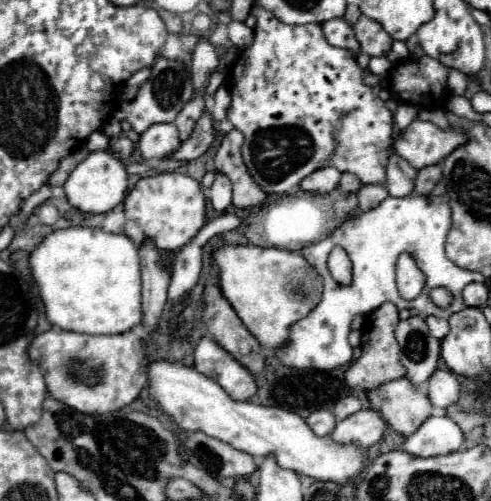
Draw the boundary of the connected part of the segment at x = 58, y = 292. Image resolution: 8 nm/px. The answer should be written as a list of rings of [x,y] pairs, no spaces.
[[[67,227],[49,233],[29,255],[29,269],[53,327],[87,335],[115,335],[141,325],[141,273],[137,247],[127,235],[113,235],[93,227]]]

